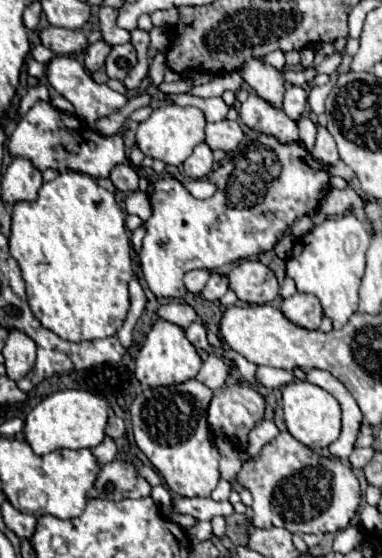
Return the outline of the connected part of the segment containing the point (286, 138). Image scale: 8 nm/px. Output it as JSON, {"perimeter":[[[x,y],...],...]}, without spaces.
{"perimeter":[[[249,94],[247,102],[243,102],[239,110],[241,120],[259,134],[275,136],[279,142],[297,142],[297,124],[279,108],[271,106],[257,94]]]}

